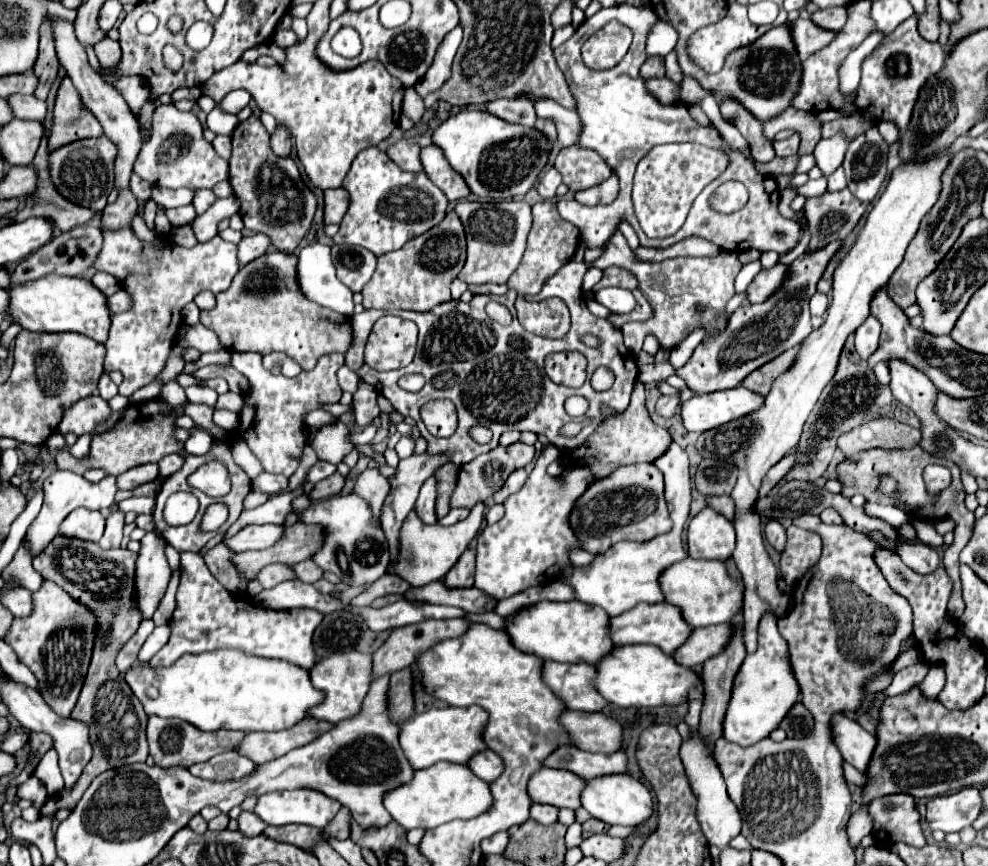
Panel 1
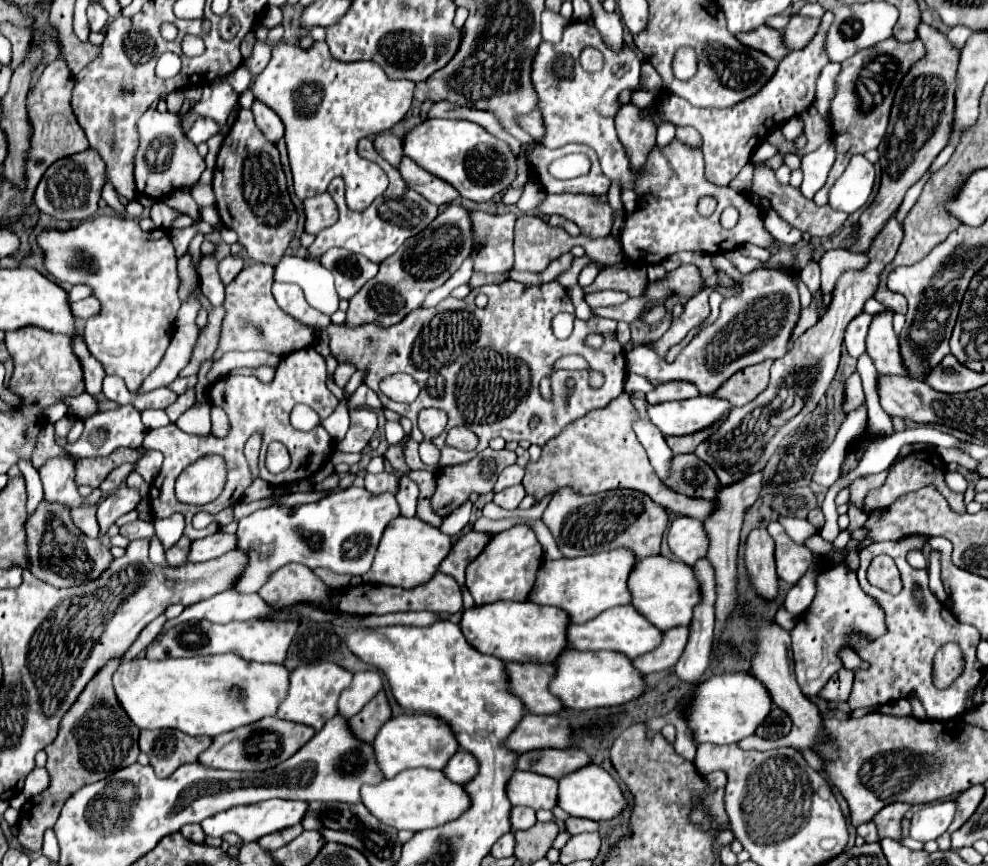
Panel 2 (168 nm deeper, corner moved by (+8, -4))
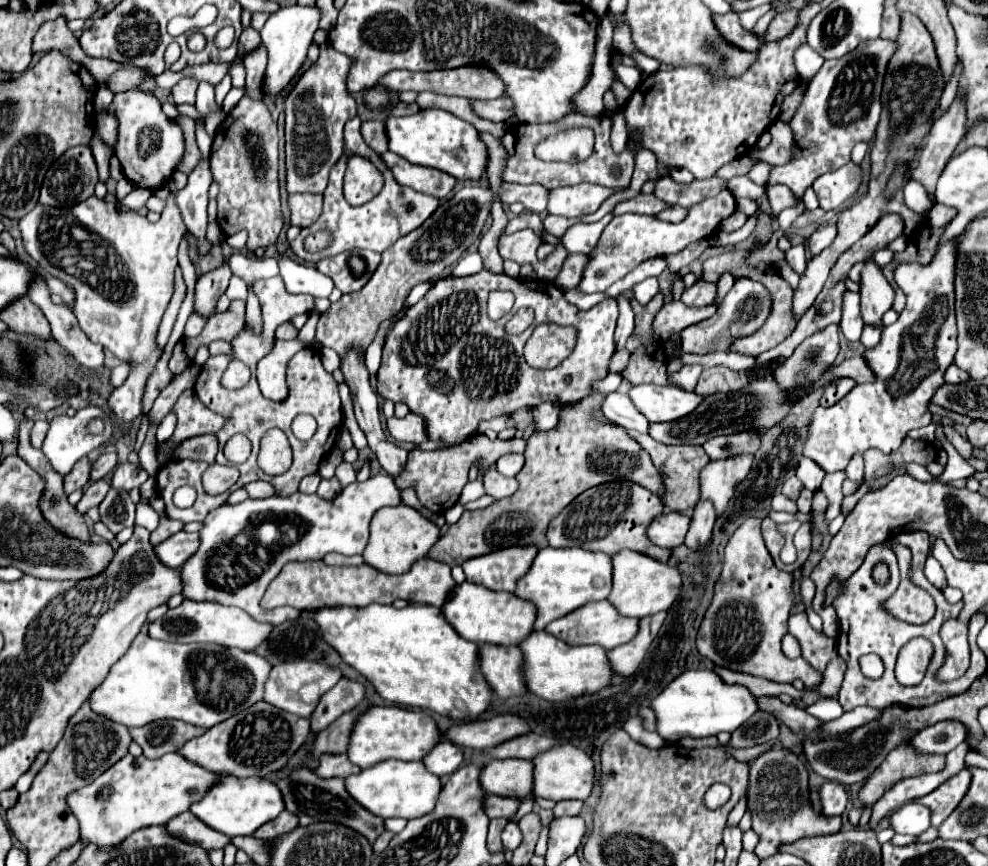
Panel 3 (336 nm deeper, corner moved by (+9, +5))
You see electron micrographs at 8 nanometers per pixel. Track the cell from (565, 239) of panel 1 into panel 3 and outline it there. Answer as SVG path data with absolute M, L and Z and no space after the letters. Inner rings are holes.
M523 211L521 215L513 217L505 229L505 233L513 233L513 231L519 231L519 229L533 229L539 237L545 233L545 227L543 227L543 221L537 213L529 213L529 211Z

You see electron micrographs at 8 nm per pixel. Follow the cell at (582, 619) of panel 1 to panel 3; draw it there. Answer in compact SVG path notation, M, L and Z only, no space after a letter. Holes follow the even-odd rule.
M467 581L455 587L453 595L449 595L441 611L463 639L475 641L477 645L521 645L533 633L533 623L537 619L537 607L533 607L533 603L529 603L527 599L515 597L513 593L489 591Z

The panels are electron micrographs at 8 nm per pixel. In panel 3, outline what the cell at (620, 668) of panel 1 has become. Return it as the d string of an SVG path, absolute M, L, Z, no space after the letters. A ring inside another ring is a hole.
M535 631L521 643L521 651L525 655L523 679L529 693L547 699L547 701L567 701L581 695L593 695L605 687L609 687L613 679L613 667L603 647L569 647L561 643L561 639L553 639L547 631Z

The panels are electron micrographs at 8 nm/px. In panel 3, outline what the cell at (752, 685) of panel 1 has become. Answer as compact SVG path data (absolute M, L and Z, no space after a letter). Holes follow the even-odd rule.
M695 669L673 679L673 683L653 699L651 707L657 713L657 733L663 739L679 741L683 737L719 735L721 731L733 733L757 711L757 697L743 685L725 683L715 671Z

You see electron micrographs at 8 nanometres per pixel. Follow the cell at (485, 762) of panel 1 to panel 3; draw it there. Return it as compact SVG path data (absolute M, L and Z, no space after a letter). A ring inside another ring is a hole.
M441 741L441 743L423 759L427 771L433 771L433 773L439 775L439 777L445 777L445 775L455 773L455 771L459 769L461 761L463 761L463 753L461 753L461 749L459 749L455 743L451 743L451 741Z

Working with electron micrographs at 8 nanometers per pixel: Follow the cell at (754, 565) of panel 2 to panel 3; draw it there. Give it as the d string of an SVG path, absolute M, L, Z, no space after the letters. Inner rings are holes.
M749 517L733 533L725 547L723 573L715 585L715 597L705 613L697 635L697 649L719 667L763 677L779 683L801 679L805 687L815 687L821 673L813 671L803 659L789 661L781 651L781 639L787 633L789 609L793 605L793 575L781 573L761 535L761 519Z

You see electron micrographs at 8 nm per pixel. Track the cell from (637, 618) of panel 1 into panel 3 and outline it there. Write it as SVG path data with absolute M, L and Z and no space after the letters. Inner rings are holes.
M595 601L595 603L587 603L585 607L579 607L577 611L571 611L569 615L555 619L553 623L549 623L549 627L545 627L547 633L559 637L561 641L569 643L569 645L601 645L605 649L615 649L623 643L629 643L637 631L639 631L639 621L633 617L625 617L621 615L613 603L609 601Z

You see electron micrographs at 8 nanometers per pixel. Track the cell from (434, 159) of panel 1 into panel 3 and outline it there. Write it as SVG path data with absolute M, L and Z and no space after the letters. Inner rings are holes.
M387 151L381 157L385 159L387 167L393 171L397 183L407 185L415 191L421 191L425 195L433 195L437 199L443 199L457 183L457 179L453 179L451 175L445 175L443 171L437 171L437 169L413 165L407 159L399 157L397 153Z

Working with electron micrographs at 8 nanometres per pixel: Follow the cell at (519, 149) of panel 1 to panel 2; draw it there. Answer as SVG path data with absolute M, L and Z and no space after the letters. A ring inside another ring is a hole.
M426 120L404 134L402 148L404 156L452 184L462 198L474 202L488 202L492 196L498 196L502 190L510 188L516 176L516 156L510 148L482 126L466 120Z

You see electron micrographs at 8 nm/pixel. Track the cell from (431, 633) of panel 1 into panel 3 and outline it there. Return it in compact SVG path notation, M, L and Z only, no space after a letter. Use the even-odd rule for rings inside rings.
M341 677L339 683L321 697L317 711L313 711L311 715L311 729L313 731L325 729L343 713L355 709L363 699L365 699L365 687L355 679Z

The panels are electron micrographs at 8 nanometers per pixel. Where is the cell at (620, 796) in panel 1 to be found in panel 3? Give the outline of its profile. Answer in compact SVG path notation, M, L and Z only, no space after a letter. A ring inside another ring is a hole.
M565 743L557 745L533 759L535 765L535 787L533 793L537 797L553 799L553 801L567 801L567 799L579 799L587 801L593 785L595 785L595 763L593 759L579 747Z

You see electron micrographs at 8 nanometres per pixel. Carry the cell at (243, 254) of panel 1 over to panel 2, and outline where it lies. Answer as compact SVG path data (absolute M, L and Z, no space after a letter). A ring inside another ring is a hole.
M230 254L226 256L220 264L218 264L218 274L220 274L220 280L224 286L228 286L234 276L244 268L244 260L238 256L238 254Z

